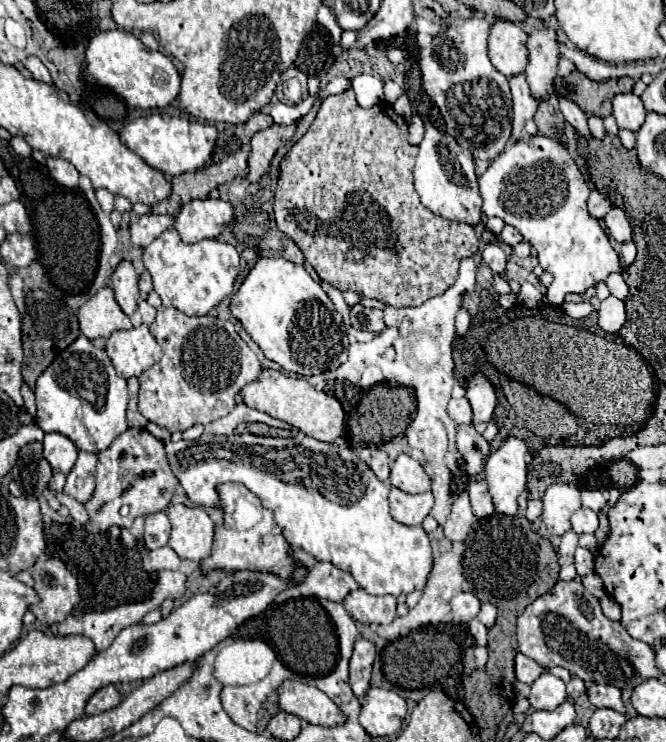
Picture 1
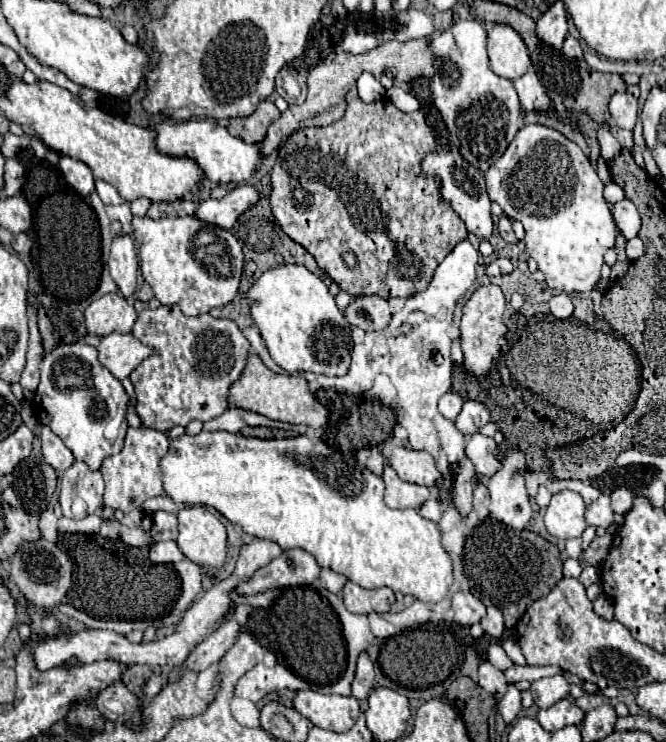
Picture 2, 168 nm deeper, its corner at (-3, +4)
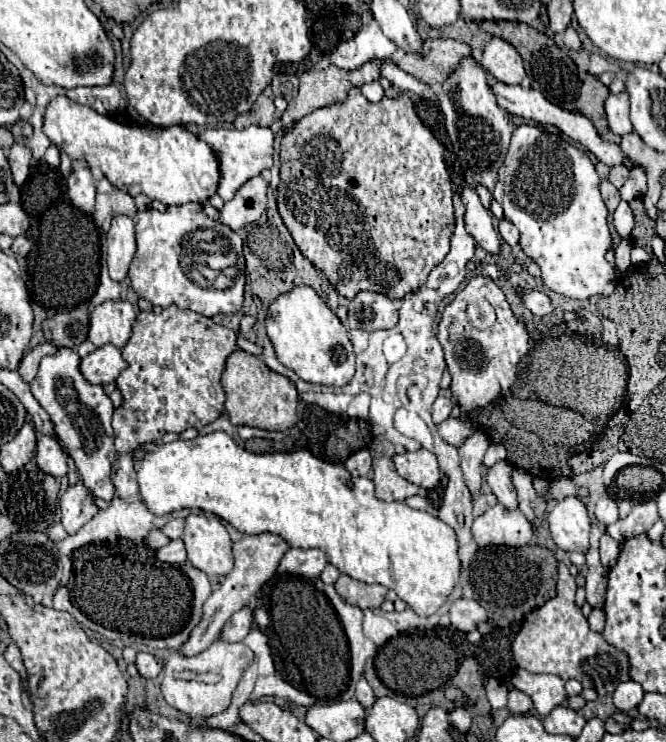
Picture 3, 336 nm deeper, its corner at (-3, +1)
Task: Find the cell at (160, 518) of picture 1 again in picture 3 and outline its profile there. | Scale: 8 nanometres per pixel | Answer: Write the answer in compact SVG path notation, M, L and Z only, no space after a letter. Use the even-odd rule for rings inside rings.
M173 518L165 524L165 528L161 530L165 536L169 536L171 540L175 538L181 538L183 536L183 528L185 528L185 520L183 518Z

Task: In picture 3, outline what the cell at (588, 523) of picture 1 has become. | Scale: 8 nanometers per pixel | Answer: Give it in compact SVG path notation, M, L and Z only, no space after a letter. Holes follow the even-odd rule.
M601 498L595 506L595 518L601 524L613 524L619 520L619 512L617 512L617 502L611 498Z

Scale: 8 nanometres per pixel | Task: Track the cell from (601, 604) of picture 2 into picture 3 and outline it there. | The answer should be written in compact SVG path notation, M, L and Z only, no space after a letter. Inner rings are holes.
M595 608L589 616L589 626L593 632L601 632L605 626L605 612L601 608Z

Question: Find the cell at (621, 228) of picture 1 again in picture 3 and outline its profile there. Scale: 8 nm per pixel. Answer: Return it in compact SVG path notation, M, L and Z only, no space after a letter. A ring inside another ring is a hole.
M621 200L617 210L613 212L613 224L615 224L615 230L619 232L621 238L629 238L631 236L633 212L631 212L631 208L629 208L629 204L625 200Z

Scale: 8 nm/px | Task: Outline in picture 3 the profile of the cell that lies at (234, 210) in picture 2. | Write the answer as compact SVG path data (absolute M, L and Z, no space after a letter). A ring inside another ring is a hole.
M255 176L249 182L245 182L237 190L235 198L225 202L219 222L229 226L231 230L239 230L259 220L267 204L267 186L269 182L263 176Z

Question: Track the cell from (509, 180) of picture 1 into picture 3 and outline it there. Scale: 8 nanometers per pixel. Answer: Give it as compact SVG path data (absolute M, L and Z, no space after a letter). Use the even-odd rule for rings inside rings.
M521 124L513 132L493 194L505 218L519 228L521 248L539 264L545 286L577 300L609 296L617 280L615 268L605 260L611 232L599 184L601 178L585 150L539 126Z

